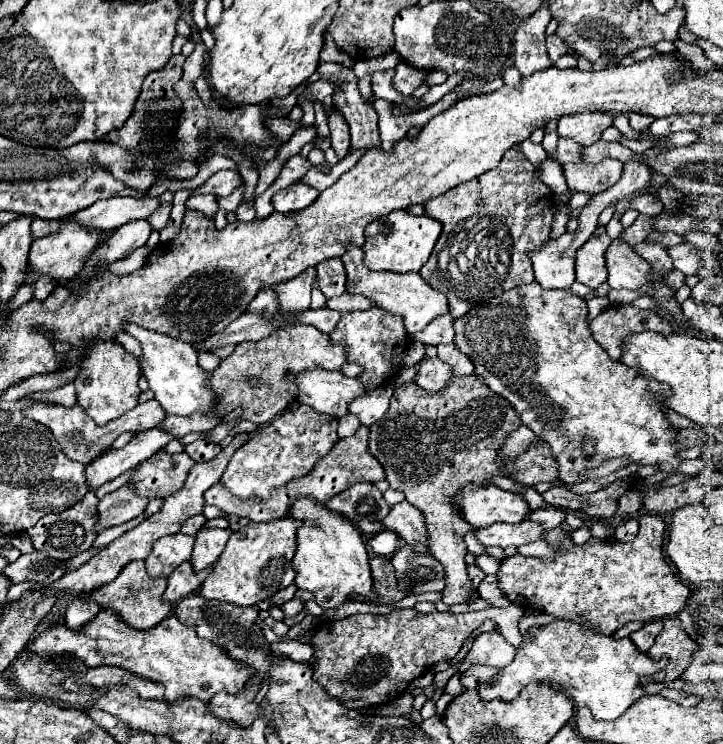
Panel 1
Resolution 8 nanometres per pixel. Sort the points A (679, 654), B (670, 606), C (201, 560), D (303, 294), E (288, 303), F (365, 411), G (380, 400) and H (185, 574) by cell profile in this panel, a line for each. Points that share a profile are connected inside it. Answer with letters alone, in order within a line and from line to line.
A
B
C
D E
F G
H

